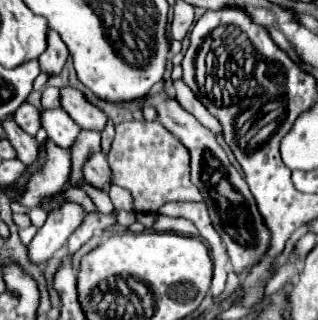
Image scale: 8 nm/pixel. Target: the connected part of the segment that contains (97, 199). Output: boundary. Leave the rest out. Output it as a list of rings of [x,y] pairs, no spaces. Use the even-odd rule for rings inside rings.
[[[81,181],[76,186],[79,189],[84,190],[94,202],[98,211],[104,214],[111,213],[114,210],[114,206],[108,196],[108,193],[94,188],[86,181]]]

